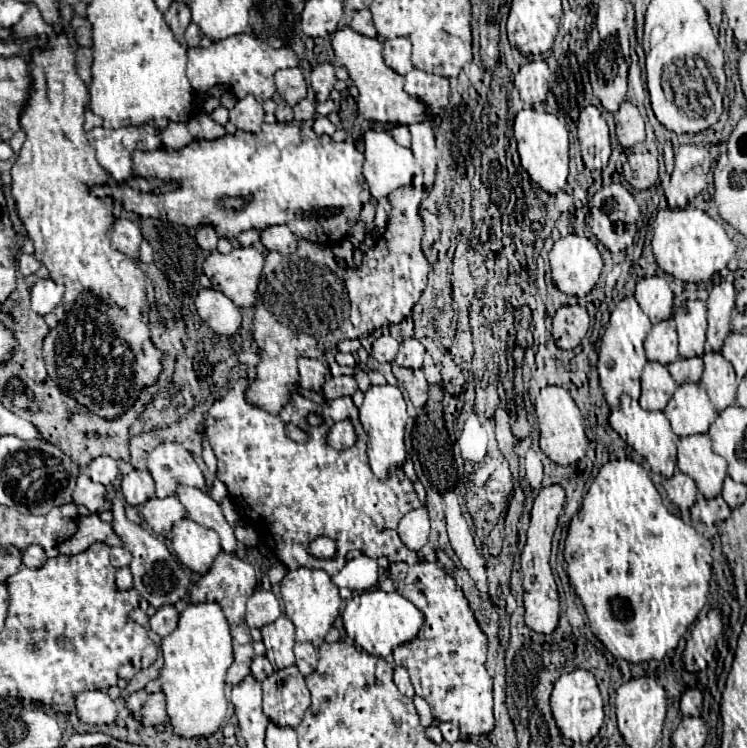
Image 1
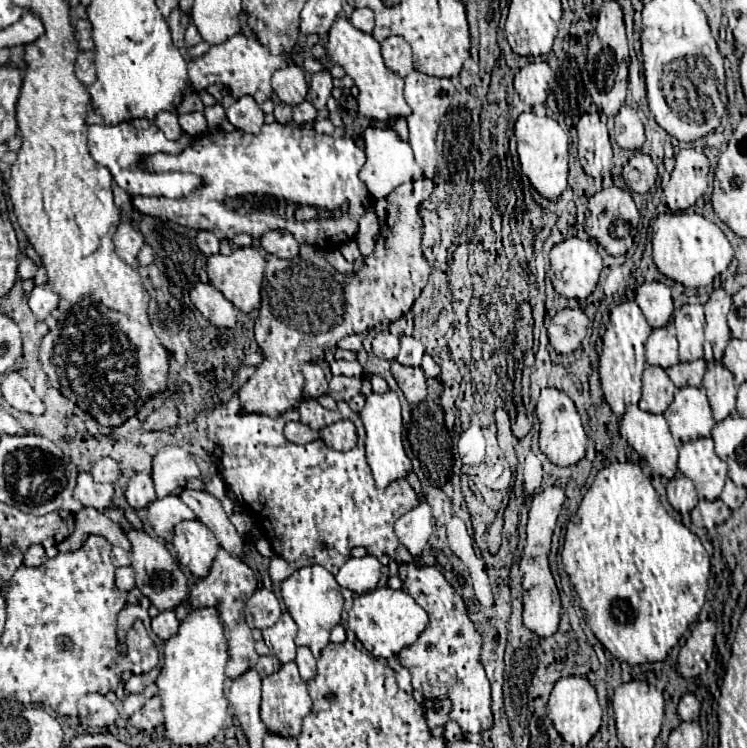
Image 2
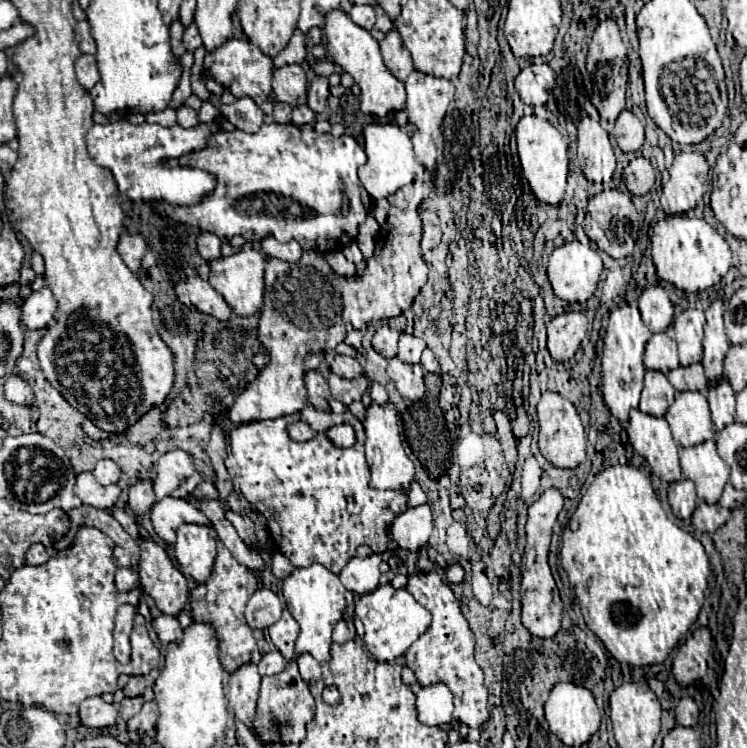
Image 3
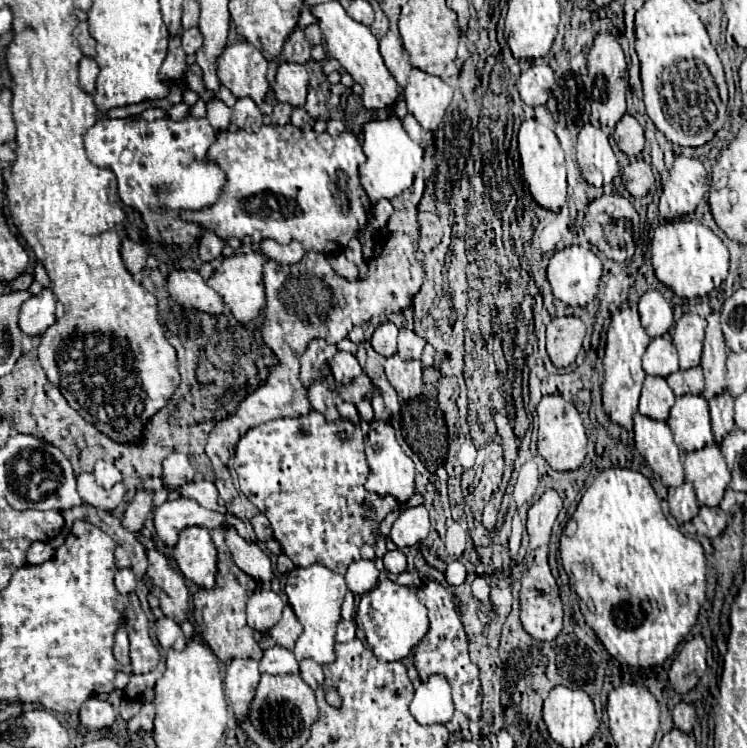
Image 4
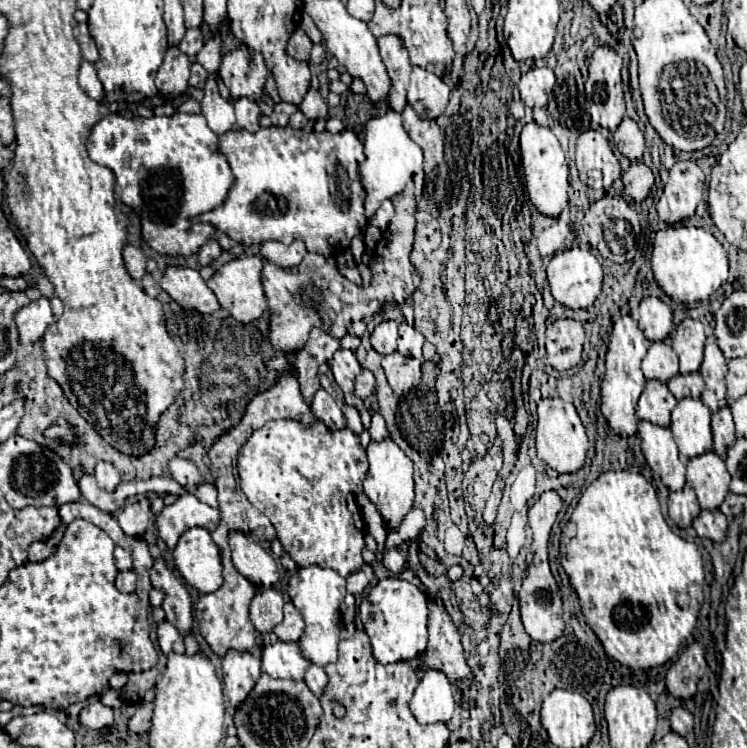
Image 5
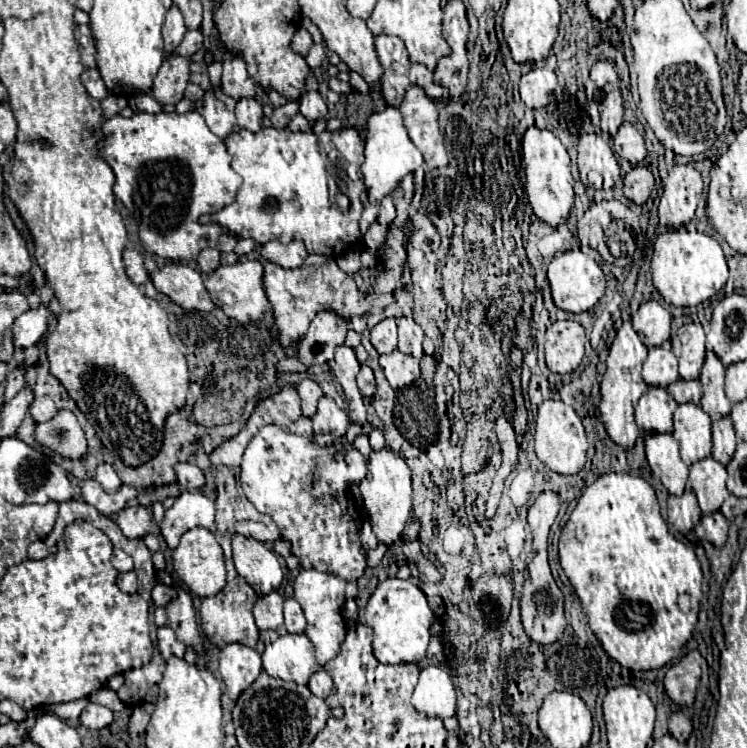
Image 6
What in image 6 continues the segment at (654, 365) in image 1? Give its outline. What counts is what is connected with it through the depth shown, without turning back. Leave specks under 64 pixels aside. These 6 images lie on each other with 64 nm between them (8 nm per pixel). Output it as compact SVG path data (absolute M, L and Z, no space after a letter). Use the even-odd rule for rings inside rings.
M648 386L646 394L638 400L634 408L636 424L642 432L672 432L672 412L676 410L676 400L666 388Z

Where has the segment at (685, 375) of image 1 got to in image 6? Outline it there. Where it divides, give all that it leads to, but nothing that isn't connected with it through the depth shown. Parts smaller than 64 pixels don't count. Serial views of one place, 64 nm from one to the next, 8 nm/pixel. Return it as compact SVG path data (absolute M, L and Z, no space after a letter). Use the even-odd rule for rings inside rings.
M680 378L674 384L670 384L666 390L674 396L674 400L678 404L682 404L682 402L700 404L700 398L702 398L702 384L700 384L700 380L682 380Z

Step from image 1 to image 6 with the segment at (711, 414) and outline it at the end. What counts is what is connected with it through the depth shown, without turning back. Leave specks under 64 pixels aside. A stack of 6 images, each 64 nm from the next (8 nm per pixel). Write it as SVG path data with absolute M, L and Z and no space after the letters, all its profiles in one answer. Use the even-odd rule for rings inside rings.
M680 404L674 412L674 438L680 444L680 456L690 466L706 456L712 450L710 434L710 416L698 404Z

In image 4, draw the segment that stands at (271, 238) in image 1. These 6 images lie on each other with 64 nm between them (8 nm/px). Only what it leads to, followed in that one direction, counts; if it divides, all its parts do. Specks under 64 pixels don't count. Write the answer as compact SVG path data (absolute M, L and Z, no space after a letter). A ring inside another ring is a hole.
M262 240L260 244L262 252L280 264L296 264L304 256L304 248L298 240L292 240L290 244L278 244L276 240Z

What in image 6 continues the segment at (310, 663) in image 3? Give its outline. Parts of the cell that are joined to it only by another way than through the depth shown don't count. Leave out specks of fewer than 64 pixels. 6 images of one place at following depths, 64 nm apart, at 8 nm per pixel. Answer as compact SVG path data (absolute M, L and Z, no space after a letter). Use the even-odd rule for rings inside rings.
M318 670L318 672L312 672L310 680L308 680L308 688L314 696L318 698L326 698L330 696L334 690L332 690L332 678L324 672L324 670Z

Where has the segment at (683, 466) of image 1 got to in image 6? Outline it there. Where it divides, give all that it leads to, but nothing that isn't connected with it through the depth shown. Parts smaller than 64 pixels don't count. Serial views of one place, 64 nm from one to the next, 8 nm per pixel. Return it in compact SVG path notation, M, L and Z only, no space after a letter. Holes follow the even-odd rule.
M712 456L702 458L690 466L688 480L704 514L718 512L722 502L730 496L726 490L726 478L726 468Z

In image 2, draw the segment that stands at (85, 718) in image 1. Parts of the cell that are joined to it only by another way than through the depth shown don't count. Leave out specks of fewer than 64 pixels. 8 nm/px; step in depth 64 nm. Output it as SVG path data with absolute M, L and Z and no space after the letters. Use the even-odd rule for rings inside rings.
M86 694L78 700L78 716L82 726L102 728L114 724L118 710L104 694Z

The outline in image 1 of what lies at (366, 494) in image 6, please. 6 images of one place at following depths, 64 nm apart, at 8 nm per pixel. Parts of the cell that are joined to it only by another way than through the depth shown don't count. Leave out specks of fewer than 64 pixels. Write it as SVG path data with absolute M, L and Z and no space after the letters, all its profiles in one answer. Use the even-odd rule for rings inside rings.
M370 386L364 392L364 402L360 406L360 422L364 426L364 432L368 434L368 458L372 472L382 480L388 474L390 466L402 466L406 460L406 448L404 448L404 428L406 428L408 412L406 412L406 400L398 386Z

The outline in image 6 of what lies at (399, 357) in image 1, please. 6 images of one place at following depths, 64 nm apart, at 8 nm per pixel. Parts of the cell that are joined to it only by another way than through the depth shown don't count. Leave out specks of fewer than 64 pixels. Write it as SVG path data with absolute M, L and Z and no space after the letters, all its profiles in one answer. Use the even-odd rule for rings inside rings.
M398 318L398 350L404 354L412 354L414 358L422 358L422 340L424 332L412 318Z

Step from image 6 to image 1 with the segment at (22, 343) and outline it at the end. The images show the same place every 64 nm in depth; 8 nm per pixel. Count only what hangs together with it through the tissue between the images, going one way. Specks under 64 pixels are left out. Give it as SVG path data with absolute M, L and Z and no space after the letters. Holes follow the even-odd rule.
M46 278L46 280L38 280L32 286L32 310L38 314L48 314L52 312L60 300L64 296L64 288L62 284L56 284L54 280Z

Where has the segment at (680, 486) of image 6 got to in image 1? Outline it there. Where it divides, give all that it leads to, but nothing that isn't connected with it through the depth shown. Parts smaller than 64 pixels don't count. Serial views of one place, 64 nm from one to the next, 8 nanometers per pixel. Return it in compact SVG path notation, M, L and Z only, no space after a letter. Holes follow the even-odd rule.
M630 396L620 398L620 406L616 410L610 410L610 426L614 432L620 434L622 440L626 440L640 456L646 458L652 472L658 472L662 476L672 476L676 470L676 444L674 444L674 432L670 428L668 418L660 410L644 410L636 400Z

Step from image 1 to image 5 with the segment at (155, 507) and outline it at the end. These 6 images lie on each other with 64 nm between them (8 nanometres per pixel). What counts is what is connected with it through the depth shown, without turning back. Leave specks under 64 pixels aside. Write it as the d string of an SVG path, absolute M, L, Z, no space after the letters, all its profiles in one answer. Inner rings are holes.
M186 494L180 496L174 504L164 506L162 512L156 518L156 528L160 538L166 542L166 546L172 550L188 528L202 526L206 530L214 530L218 526L218 510L202 504L196 496Z

